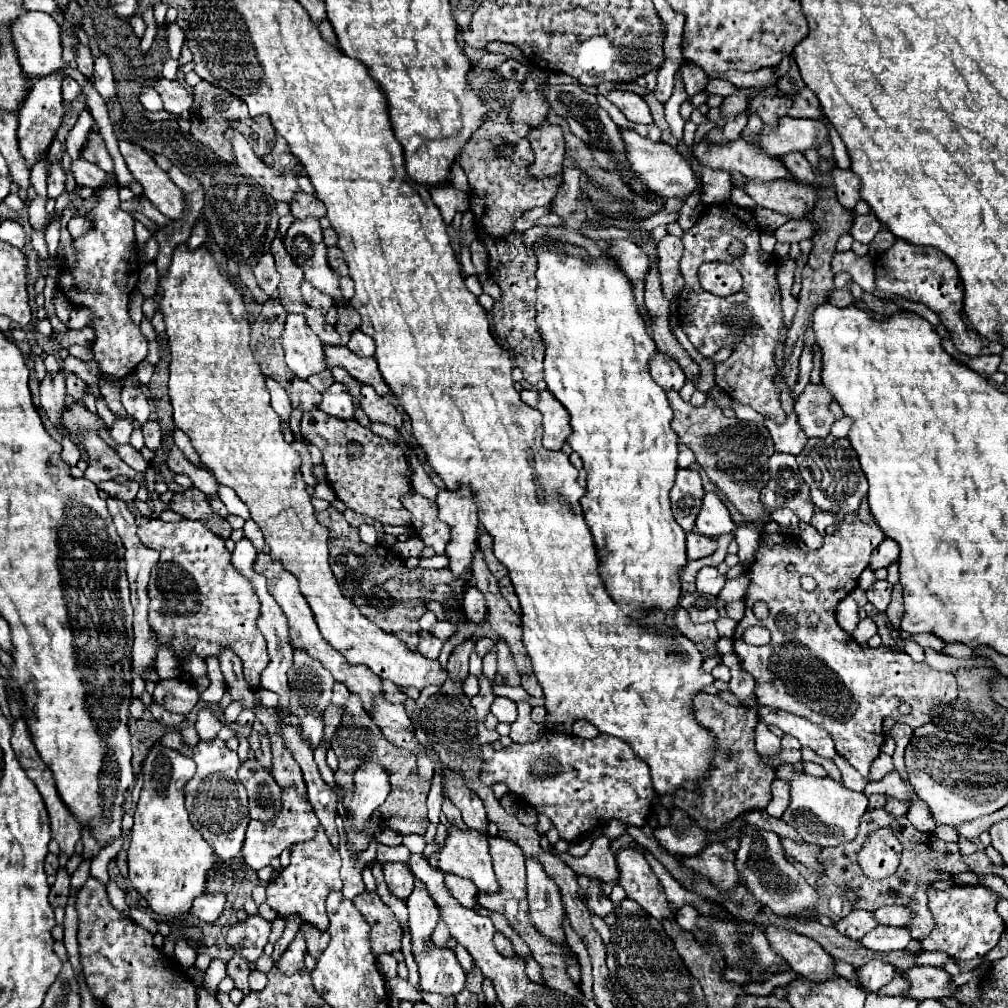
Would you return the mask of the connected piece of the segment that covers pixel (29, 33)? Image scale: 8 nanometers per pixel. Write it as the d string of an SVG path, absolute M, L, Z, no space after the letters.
M27 12L21 14L11 24L11 40L15 42L15 52L19 58L19 64L25 74L29 76L47 76L55 70L63 70L63 46L61 46L61 28L55 22L51 14L45 12Z

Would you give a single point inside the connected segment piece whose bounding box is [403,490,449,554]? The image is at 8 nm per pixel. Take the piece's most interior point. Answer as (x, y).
(424, 515)

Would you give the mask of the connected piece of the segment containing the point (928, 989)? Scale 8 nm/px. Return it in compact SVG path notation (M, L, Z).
M913 966L911 970L901 972L901 976L909 982L905 996L919 1002L925 998L939 1000L943 996L951 996L953 990L957 990L957 986L949 982L949 974L935 966Z

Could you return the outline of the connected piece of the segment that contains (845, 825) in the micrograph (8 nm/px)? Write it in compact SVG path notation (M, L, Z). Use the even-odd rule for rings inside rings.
M791 764L779 766L777 776L791 782L791 804L781 816L805 842L815 842L823 848L851 842L857 836L859 820L865 814L865 794L853 792L833 778L813 778L809 774L795 774Z

